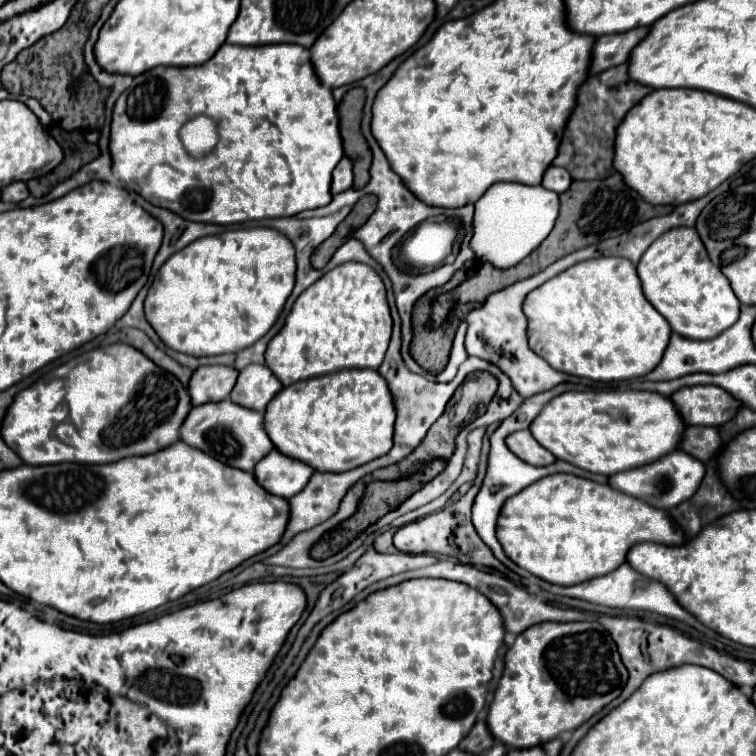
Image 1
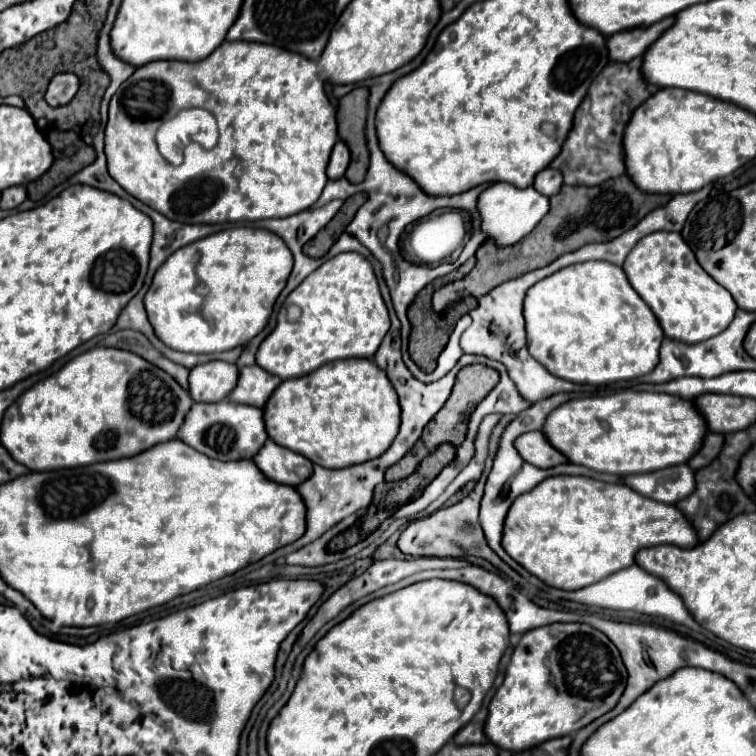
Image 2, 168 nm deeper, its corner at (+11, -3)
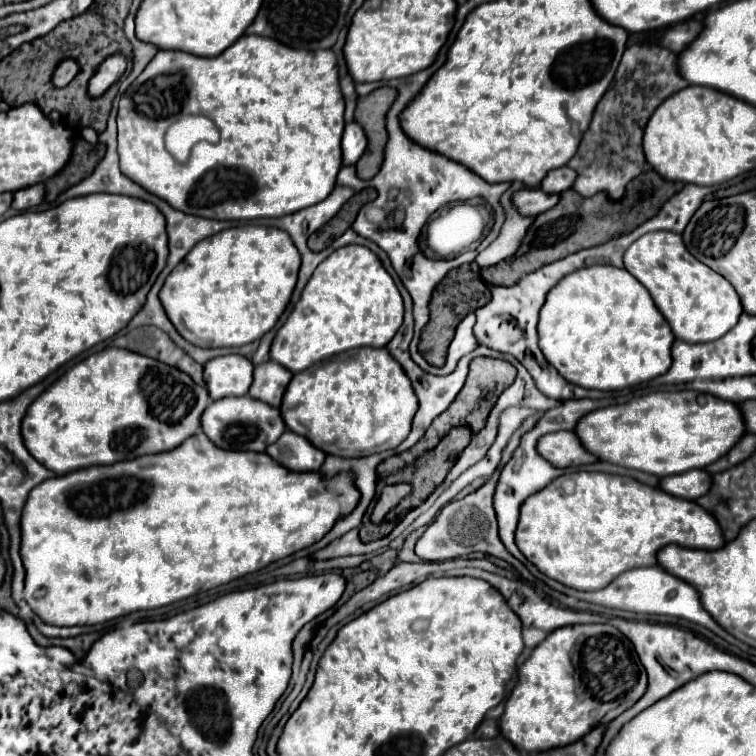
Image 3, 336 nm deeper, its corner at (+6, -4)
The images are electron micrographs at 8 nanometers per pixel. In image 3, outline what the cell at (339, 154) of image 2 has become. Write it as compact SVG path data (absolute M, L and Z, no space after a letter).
M358 122L346 124L344 136L342 136L342 154L344 154L344 164L356 164L362 152L366 150L366 134Z

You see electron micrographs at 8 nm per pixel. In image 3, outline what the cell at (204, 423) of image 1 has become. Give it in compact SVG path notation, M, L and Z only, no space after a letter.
M246 394L246 396L228 396L222 400L214 400L202 416L202 430L220 448L264 452L266 446L274 444L284 434L286 424L280 416L280 408L258 402Z

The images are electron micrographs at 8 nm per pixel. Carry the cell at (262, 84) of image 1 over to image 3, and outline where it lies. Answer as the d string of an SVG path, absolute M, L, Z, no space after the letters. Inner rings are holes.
M244 34L214 58L180 50L160 50L122 94L118 108L118 154L124 174L176 210L216 220L276 218L328 198L342 168L342 132L344 98L338 86L334 52L296 50L256 34ZM188 114L210 118L220 130L220 142L196 146L188 162L178 162L166 150L164 134L174 122Z

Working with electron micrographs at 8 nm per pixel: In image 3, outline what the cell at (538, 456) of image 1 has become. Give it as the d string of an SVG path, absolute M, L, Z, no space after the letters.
M554 432L542 436L538 442L538 452L556 468L594 464L598 460L582 446L576 432Z

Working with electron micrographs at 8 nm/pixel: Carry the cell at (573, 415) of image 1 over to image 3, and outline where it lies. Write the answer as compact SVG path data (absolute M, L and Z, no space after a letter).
M694 390L654 392L624 406L610 406L586 414L576 430L582 444L600 460L636 468L660 478L706 468L746 434L740 404Z

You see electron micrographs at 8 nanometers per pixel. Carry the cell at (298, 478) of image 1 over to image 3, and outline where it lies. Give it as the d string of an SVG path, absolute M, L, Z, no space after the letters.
M284 432L278 442L270 444L266 448L266 454L270 454L274 460L278 460L288 470L320 470L326 454L312 446L304 436L296 432Z

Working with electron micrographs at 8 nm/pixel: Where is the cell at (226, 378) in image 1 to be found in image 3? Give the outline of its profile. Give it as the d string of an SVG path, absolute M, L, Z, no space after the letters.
M242 354L218 356L204 366L204 380L214 400L226 396L244 396L252 384L254 364Z

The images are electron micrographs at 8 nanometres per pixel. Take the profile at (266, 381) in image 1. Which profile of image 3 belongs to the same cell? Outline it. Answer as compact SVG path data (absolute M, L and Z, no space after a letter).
M268 360L254 370L254 382L250 386L250 396L262 400L270 406L280 406L284 390L292 380L292 372L274 360Z

